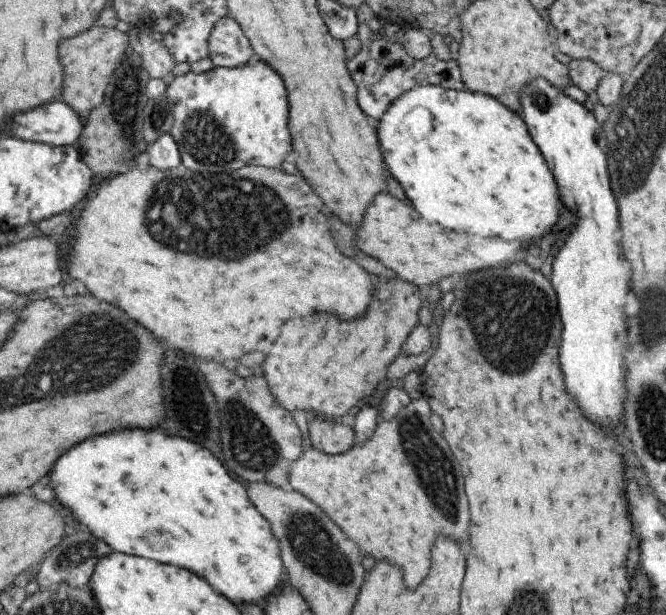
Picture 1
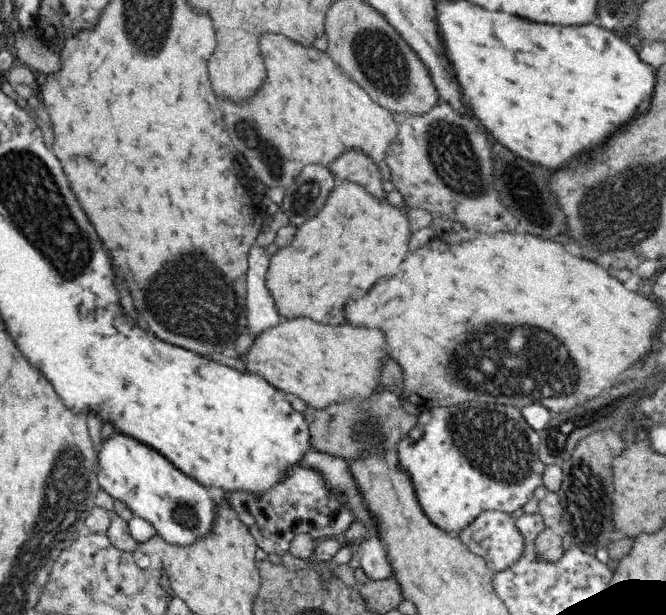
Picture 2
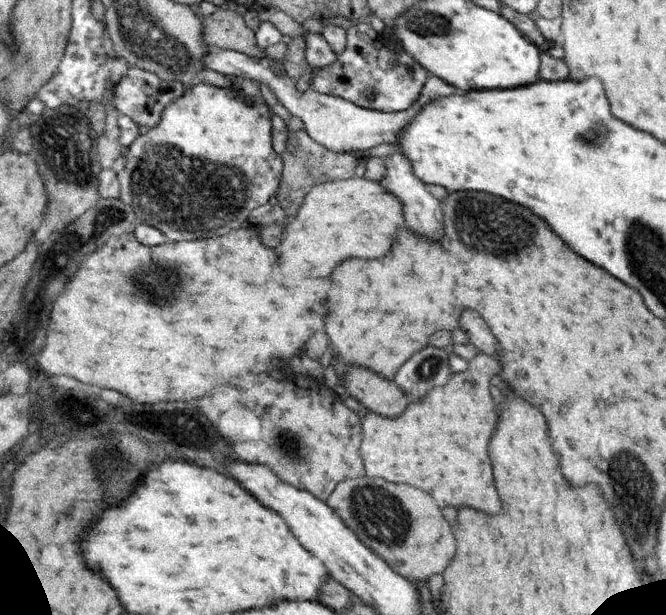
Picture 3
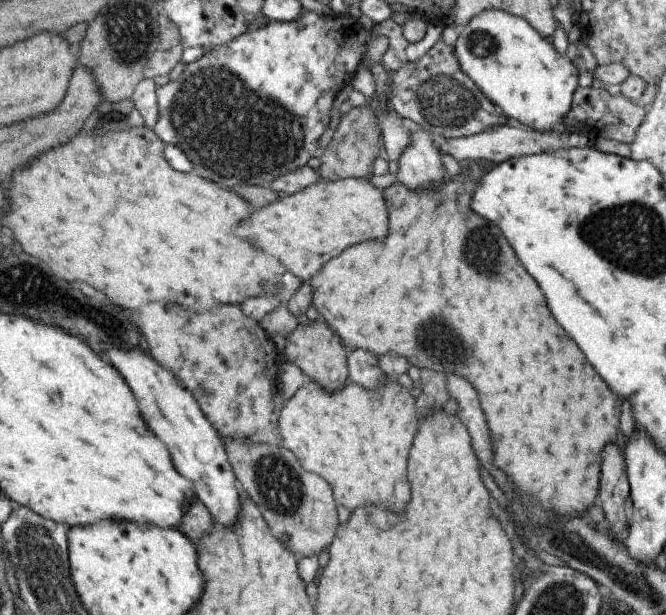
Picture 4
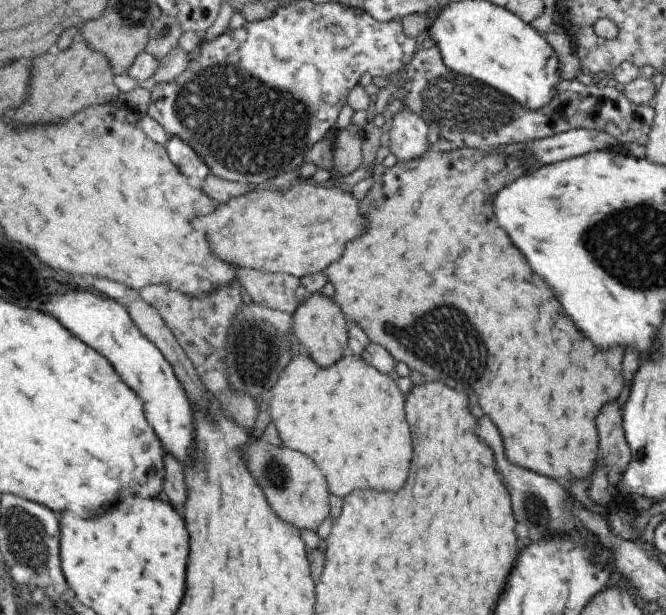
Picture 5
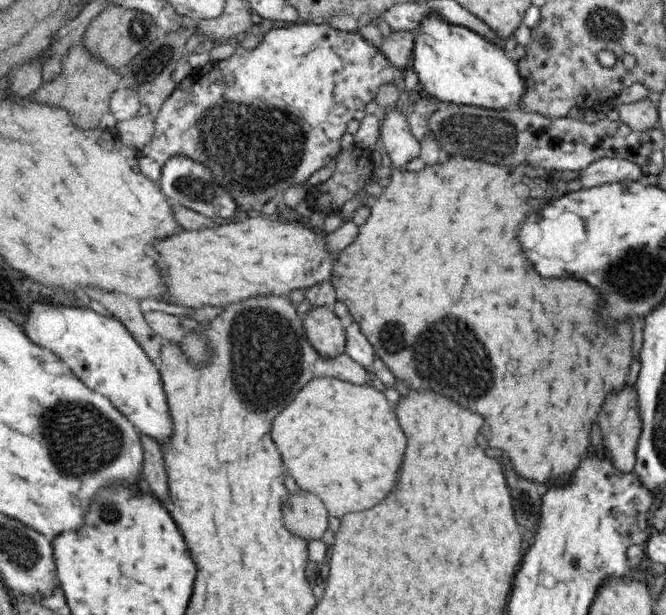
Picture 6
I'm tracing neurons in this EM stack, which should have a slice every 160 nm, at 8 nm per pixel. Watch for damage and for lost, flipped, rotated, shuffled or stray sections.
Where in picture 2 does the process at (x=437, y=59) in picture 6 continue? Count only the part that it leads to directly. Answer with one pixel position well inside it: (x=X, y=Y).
(x=180, y=510)

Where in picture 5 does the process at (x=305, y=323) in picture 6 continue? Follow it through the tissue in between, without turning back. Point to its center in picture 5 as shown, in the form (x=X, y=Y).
(x=317, y=324)

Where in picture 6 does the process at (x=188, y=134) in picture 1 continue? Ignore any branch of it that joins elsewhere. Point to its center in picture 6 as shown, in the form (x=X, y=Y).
(x=262, y=121)

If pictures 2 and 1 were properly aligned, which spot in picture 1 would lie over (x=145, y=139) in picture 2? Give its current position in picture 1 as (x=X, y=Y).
(x=540, y=463)

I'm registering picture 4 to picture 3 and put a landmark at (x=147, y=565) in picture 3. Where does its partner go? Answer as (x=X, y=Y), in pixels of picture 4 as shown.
(x=52, y=464)

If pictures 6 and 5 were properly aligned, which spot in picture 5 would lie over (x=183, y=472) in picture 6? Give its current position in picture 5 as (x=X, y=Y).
(x=183, y=441)

